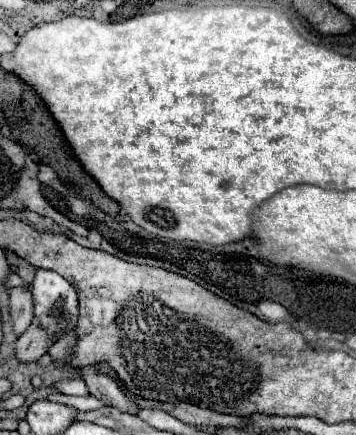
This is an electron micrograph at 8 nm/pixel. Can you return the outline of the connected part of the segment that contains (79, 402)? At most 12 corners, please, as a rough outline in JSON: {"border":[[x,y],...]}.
{"border":[[54,393],[47,399],[90,411],[107,406],[93,396],[78,397]]}

